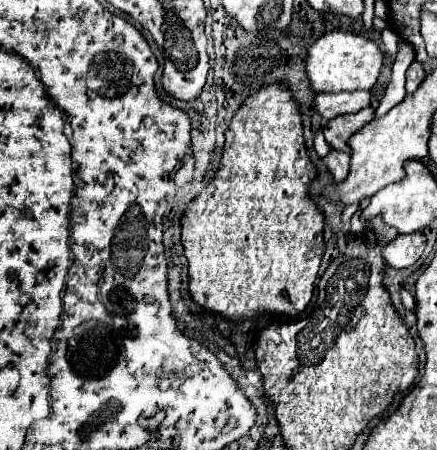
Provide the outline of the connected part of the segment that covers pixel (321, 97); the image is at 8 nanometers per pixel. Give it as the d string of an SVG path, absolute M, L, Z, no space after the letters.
M354 90L354 92L338 92L338 94L316 94L314 108L322 116L322 120L330 120L340 114L352 114L370 104L370 92Z

